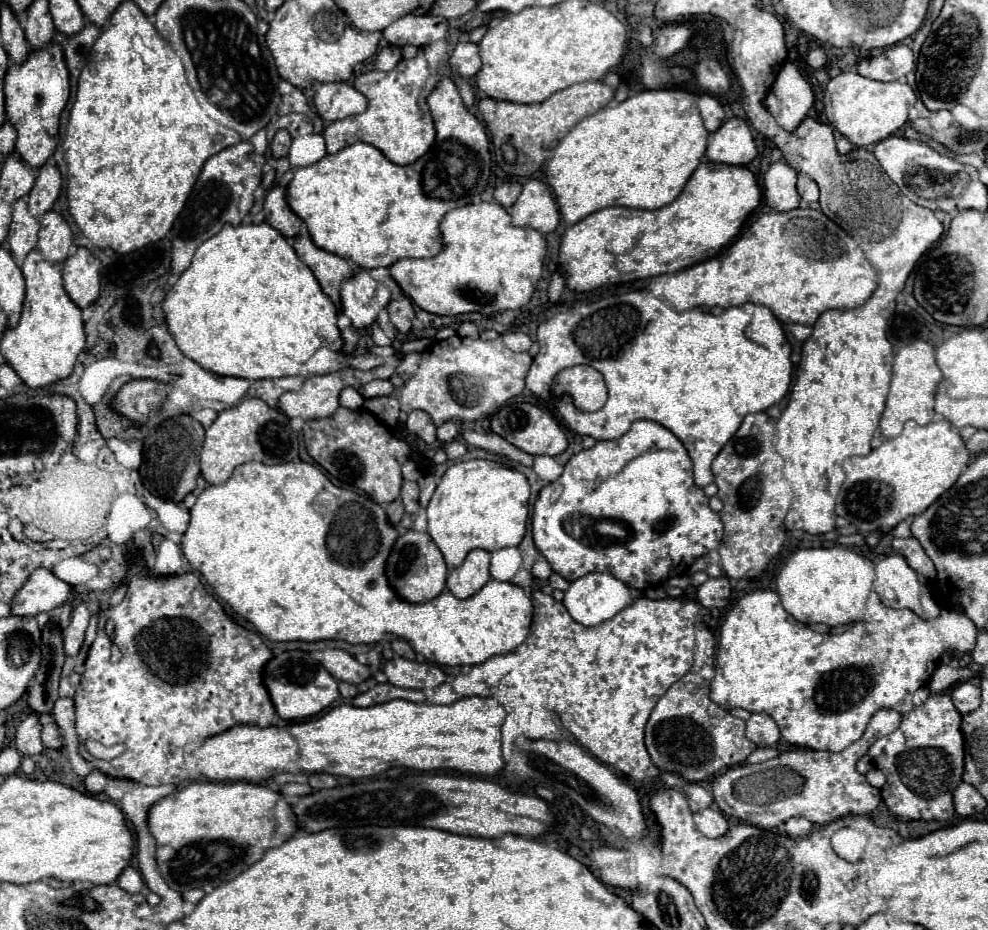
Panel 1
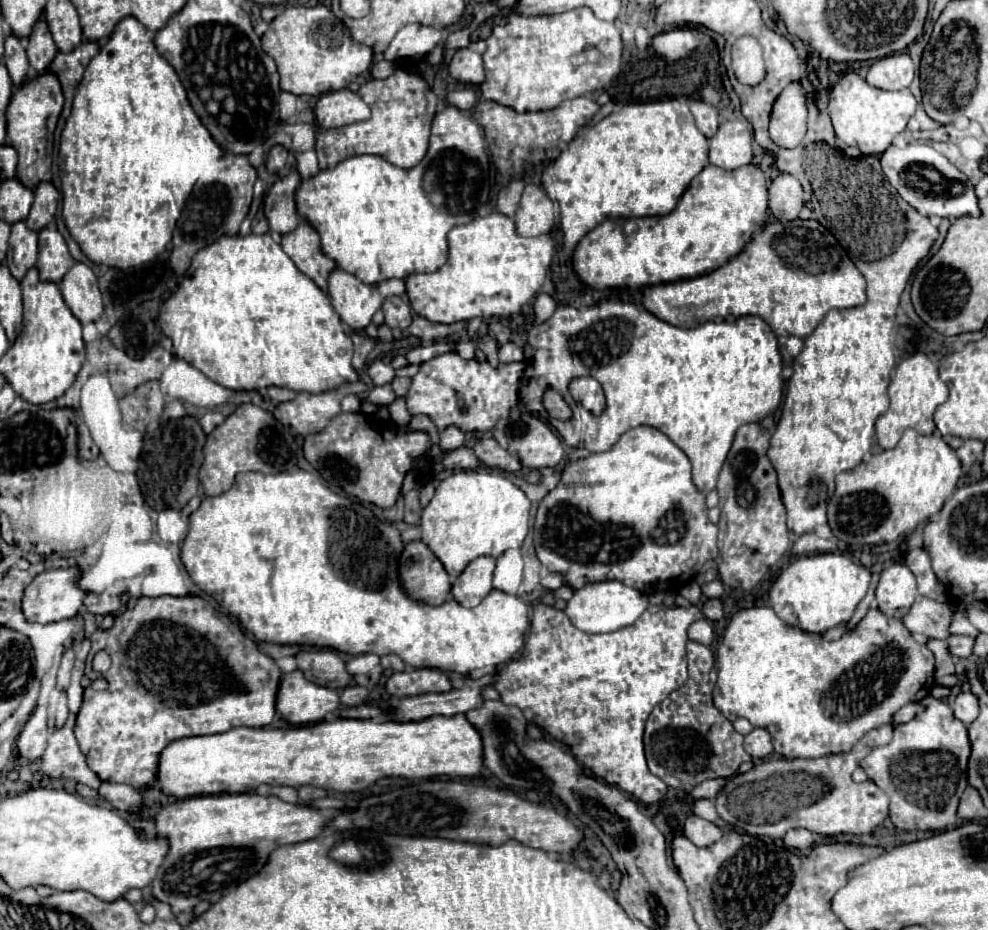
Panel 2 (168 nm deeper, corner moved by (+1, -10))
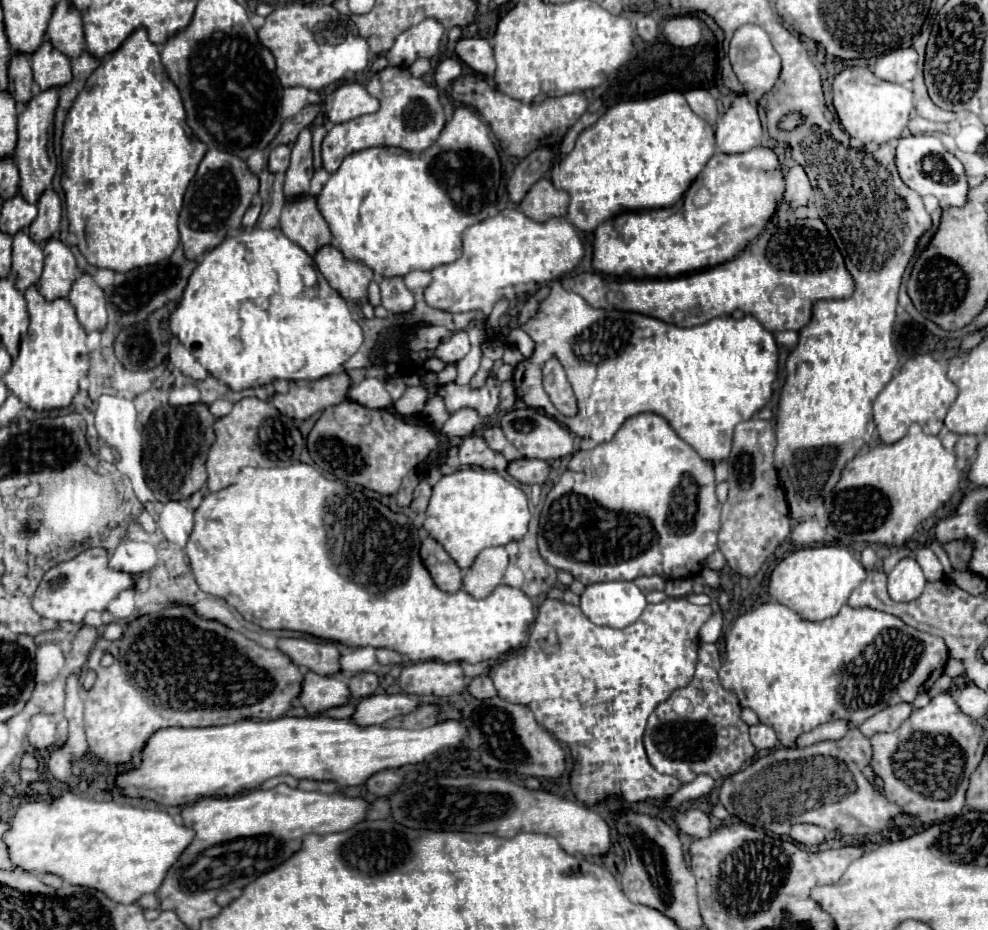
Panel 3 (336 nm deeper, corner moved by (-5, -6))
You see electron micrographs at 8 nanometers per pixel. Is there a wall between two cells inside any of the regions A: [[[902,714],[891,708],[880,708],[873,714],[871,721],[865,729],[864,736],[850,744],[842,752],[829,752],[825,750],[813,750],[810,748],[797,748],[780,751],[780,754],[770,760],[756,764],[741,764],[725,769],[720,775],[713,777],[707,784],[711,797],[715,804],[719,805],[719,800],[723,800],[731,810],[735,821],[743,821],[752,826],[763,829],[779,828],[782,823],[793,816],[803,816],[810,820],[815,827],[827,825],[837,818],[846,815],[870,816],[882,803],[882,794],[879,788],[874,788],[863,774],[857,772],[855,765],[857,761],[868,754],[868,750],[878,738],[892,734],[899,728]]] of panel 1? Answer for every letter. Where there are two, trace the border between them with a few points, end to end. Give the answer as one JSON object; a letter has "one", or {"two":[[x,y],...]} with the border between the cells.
{"A":"one"}

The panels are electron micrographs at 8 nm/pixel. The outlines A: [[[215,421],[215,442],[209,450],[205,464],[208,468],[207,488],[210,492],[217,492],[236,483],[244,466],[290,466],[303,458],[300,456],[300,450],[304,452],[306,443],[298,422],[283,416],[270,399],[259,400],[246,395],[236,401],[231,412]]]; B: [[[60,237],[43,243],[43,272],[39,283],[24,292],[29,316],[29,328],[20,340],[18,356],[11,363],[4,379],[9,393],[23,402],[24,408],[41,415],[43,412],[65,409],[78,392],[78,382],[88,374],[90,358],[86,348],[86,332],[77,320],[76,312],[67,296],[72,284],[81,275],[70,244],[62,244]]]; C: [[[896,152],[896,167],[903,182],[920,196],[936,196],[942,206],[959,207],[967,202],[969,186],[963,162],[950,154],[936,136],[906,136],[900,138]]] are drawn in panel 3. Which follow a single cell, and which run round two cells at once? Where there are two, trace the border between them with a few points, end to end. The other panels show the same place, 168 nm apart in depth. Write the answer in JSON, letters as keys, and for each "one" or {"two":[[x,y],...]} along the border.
{"A":"one","B":{"two":[[37,285],[39,293],[48,301],[58,297],[66,298]]},"C":"one"}

